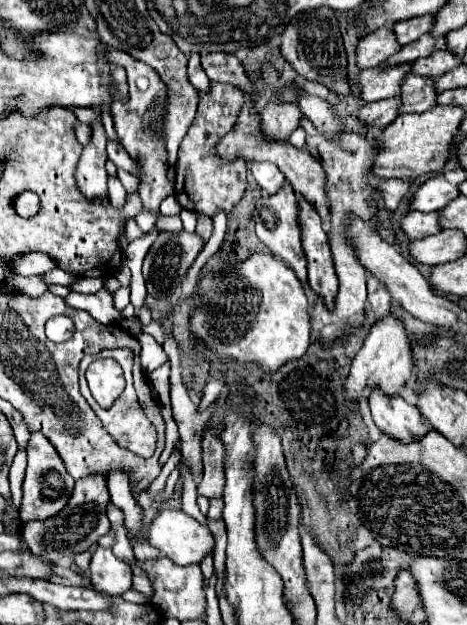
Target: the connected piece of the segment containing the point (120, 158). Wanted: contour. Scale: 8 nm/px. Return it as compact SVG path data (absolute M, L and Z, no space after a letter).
M107 142L107 154L109 154L109 160L111 160L117 168L122 168L139 178L142 177L143 173L141 168L121 146L117 146L117 144L113 144L113 142Z

